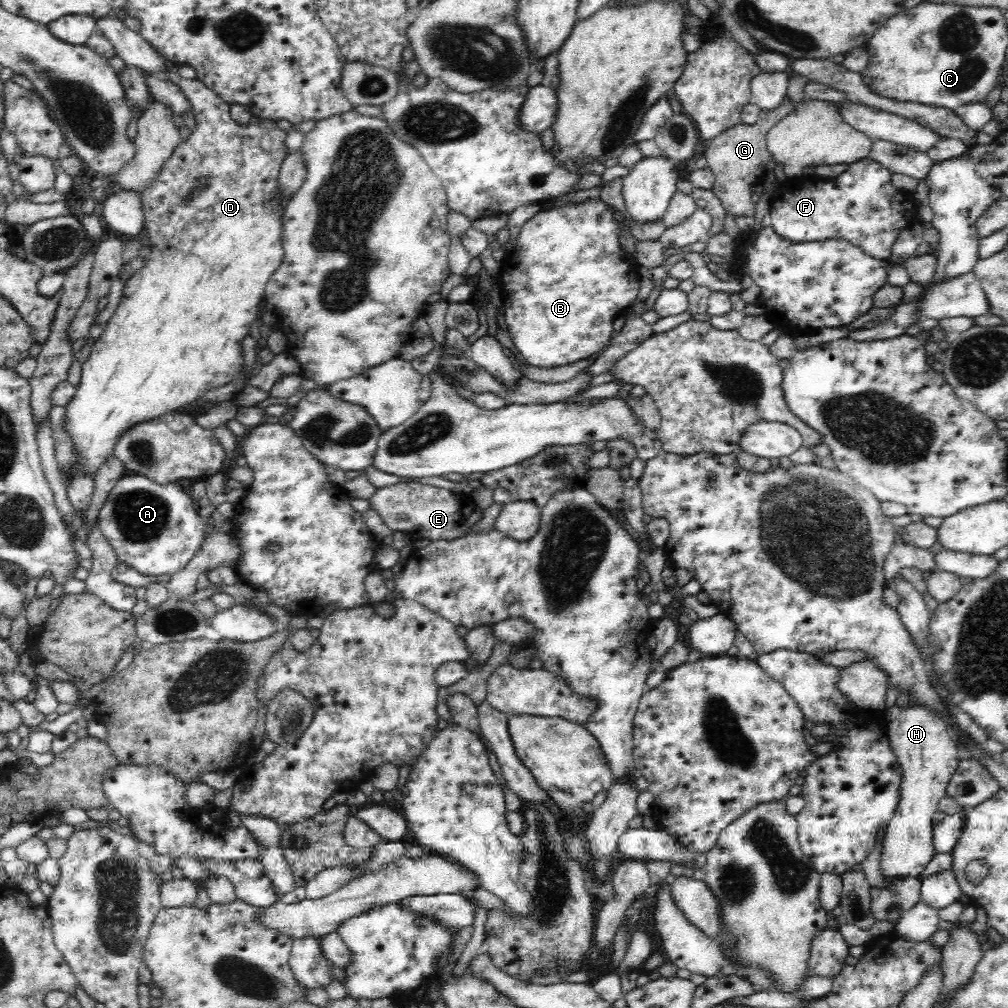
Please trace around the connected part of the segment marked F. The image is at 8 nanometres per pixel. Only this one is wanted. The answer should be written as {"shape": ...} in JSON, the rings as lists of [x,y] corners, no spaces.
{"shape":[[[868,156],[849,164],[836,177],[782,183],[771,198],[771,226],[793,243],[842,239],[878,260],[888,259],[898,235],[912,226],[910,218],[917,207],[911,195],[894,187],[892,174]]]}

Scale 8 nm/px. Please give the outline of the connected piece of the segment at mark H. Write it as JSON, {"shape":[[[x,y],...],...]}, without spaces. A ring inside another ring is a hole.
{"shape":[[[909,702],[906,706],[899,706],[894,703],[884,709],[883,715],[886,718],[884,723],[887,725],[890,746],[903,770],[900,804],[898,804],[896,814],[888,823],[880,853],[880,872],[884,880],[891,881],[918,876],[928,861],[932,860],[934,856],[932,816],[937,812],[942,796],[947,794],[948,783],[953,772],[958,768],[960,758],[958,758],[956,740],[952,736],[952,731],[948,730],[944,717],[935,710],[927,708],[925,704]]]}

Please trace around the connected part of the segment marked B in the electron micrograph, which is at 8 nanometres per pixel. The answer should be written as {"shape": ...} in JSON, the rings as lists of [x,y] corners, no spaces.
{"shape":[[[600,198],[543,209],[525,222],[517,237],[515,252],[506,254],[498,273],[504,321],[517,358],[524,358],[538,368],[550,368],[574,364],[605,348],[613,334],[613,322],[632,309],[639,291],[639,266],[624,256],[621,233],[627,230],[637,242],[658,241],[667,228],[663,218],[638,222],[626,211],[616,214]]]}

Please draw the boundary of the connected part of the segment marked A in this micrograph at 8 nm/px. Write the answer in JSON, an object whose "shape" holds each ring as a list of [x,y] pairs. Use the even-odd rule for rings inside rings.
{"shape":[[[126,474],[108,495],[103,509],[99,512],[97,523],[100,531],[110,541],[116,551],[118,561],[133,567],[143,576],[174,576],[182,571],[199,550],[204,537],[204,518],[198,515],[199,507],[190,497],[187,489],[178,483],[158,485],[142,476]]]}

